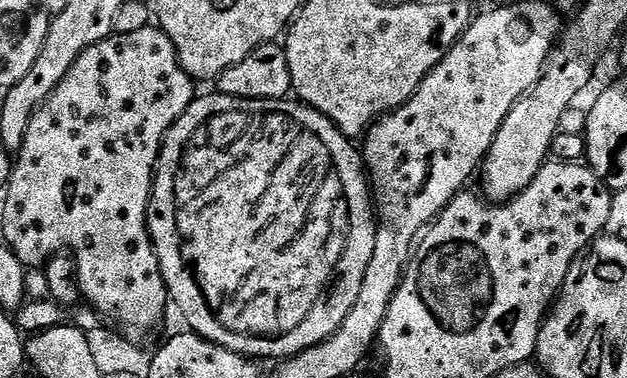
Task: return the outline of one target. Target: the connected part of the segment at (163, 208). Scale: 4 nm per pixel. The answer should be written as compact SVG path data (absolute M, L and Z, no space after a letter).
M218 93L200 94L191 102L189 109L185 109L183 116L171 126L163 142L163 147L159 151L159 162L155 168L151 204L147 210L147 230L151 232L151 244L155 247L159 258L159 267L163 270L163 279L167 282L167 294L170 302L173 304L174 310L176 307L183 314L184 321L191 326L188 328L194 334L208 339L209 342L217 344L219 347L235 351L239 355L246 355L255 361L269 361L270 359L282 361L305 349L316 347L318 343L325 342L330 335L337 333L337 329L345 321L349 309L353 309L355 304L355 298L359 292L356 285L365 277L365 269L373 257L375 237L353 237L353 233L349 233L343 262L337 265L335 279L331 282L335 286L335 323L303 323L303 327L299 327L299 331L291 331L291 335L287 335L287 339L279 339L279 343L271 343L271 347L263 347L263 351L259 351L259 347L255 347L255 339L243 339L243 335L231 335L231 331L223 331L223 327L219 327L219 323L215 323L215 319L212 319L211 315L207 315L207 311L203 311L203 299L199 296L199 290L195 288L195 283L191 283L193 276L187 275L187 271L183 271L183 262L179 260L179 247L176 244L174 229L174 207L171 207L171 183L175 182L175 163L178 163L183 143L187 142L187 135L191 135L191 127L195 127L195 123L203 123L203 119L211 116L211 111L224 111L230 107L238 107L241 102L242 100L237 97Z

